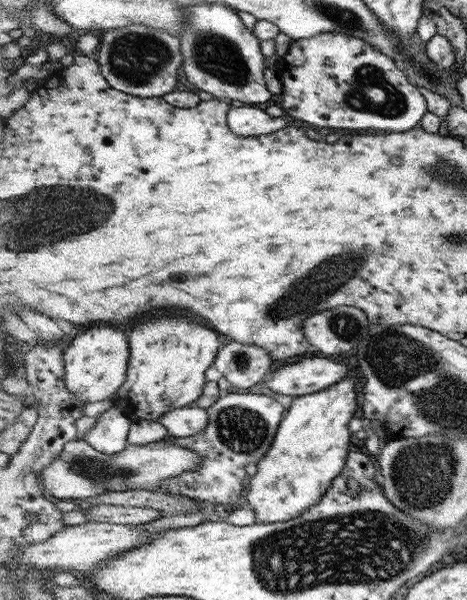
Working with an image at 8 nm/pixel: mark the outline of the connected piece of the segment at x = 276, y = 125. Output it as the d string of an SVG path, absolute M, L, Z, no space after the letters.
M244 105L232 107L229 115L229 123L239 136L261 136L261 134L271 134L287 126L287 120L283 117L271 117L265 113L258 105Z

